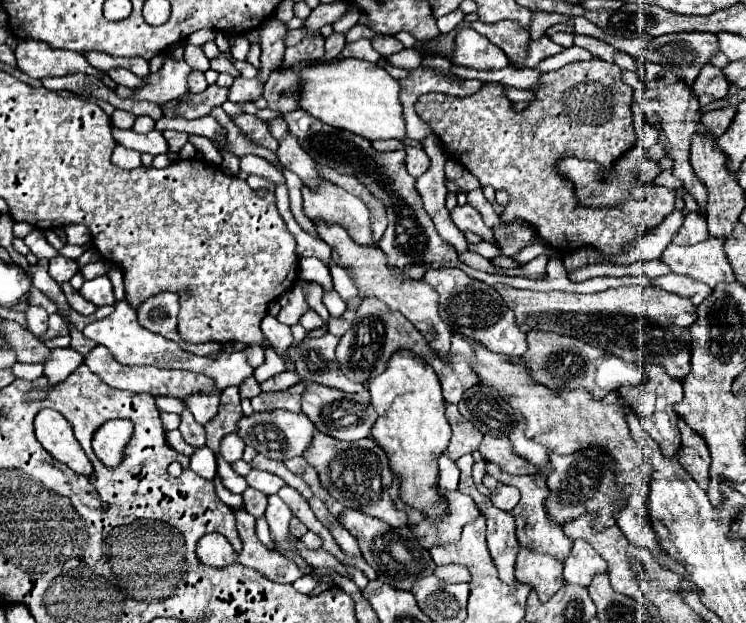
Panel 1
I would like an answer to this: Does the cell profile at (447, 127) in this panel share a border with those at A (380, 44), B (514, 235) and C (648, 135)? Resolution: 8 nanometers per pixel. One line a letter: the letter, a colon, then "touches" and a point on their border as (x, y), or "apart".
A: apart
B: touches (535, 232)
C: touches (636, 136)

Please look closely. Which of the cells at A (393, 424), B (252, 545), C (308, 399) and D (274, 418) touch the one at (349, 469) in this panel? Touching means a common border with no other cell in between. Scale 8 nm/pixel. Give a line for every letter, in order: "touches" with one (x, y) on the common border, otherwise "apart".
A: touches (386, 455)
B: apart
C: touches (339, 438)
D: touches (310, 444)

